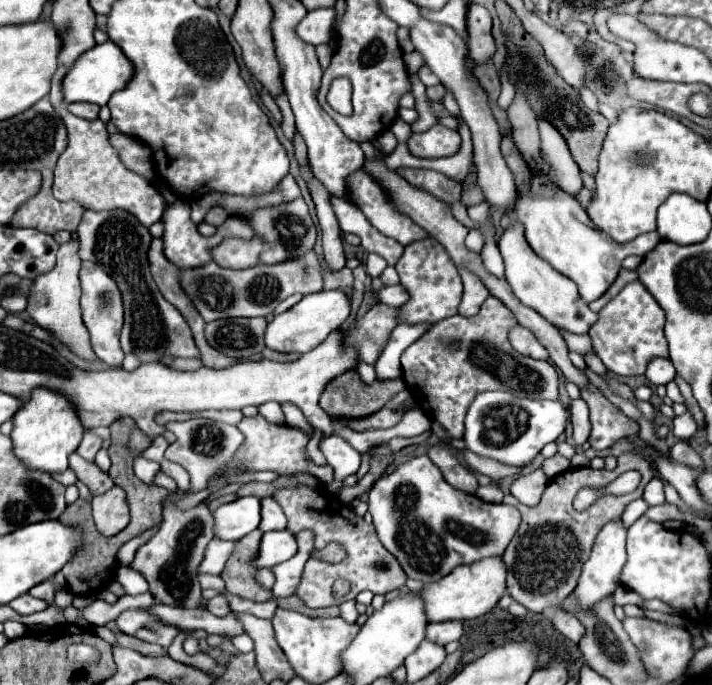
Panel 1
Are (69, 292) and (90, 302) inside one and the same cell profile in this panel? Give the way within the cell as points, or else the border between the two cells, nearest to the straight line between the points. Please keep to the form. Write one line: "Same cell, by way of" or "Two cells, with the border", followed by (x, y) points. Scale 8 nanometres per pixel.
Two cells, with the border (82, 261), (79, 273), (82, 291), (80, 308), (83, 323), (90, 335), (91, 347), (98, 357), (99, 363)

